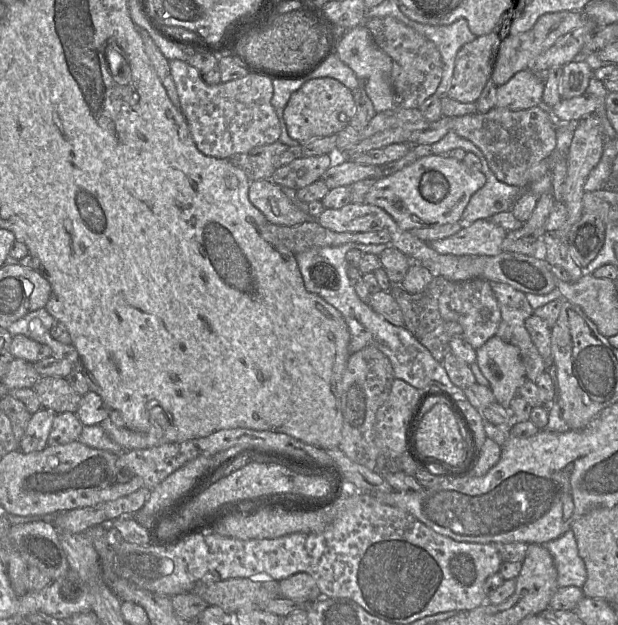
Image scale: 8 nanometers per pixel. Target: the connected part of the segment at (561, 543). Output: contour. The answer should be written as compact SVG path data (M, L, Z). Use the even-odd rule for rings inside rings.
M571 529L557 539L544 545L551 553L557 569L559 587L576 586L582 588L587 572L583 559L578 553L577 542Z

